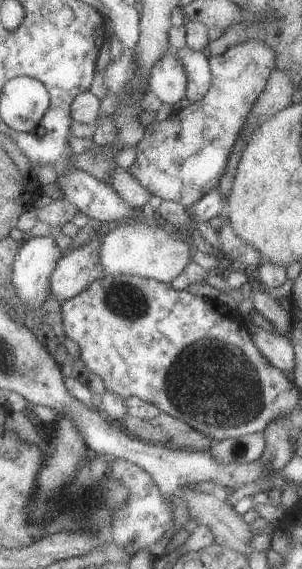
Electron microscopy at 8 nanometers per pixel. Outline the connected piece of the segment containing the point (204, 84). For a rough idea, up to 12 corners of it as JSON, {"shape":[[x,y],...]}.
{"shape":[[187,46],[177,51],[189,73],[191,102],[213,89],[209,52]]}

